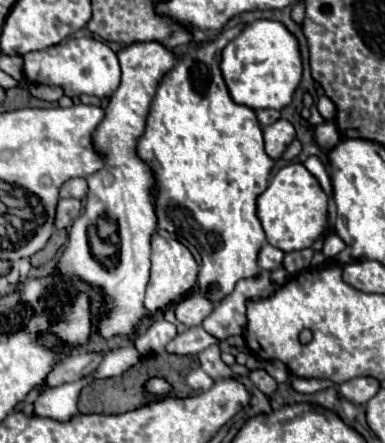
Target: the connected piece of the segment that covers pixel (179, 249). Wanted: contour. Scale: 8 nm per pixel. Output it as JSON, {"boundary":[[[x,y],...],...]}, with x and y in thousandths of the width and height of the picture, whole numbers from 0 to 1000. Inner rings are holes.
{"boundary":[[[400,530],[395,535],[395,607],[390,607],[390,634],[379,648],[374,693],[390,707],[400,707],[410,698],[426,698],[426,688],[473,679],[488,652],[509,643],[509,621],[514,621],[514,594],[504,589],[488,558],[478,558],[457,540],[426,540],[416,530]]]}

